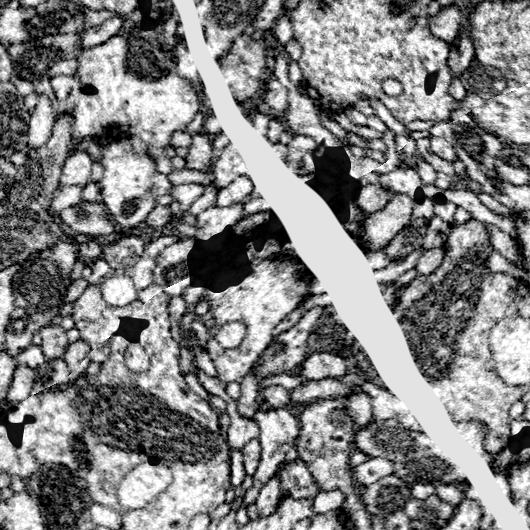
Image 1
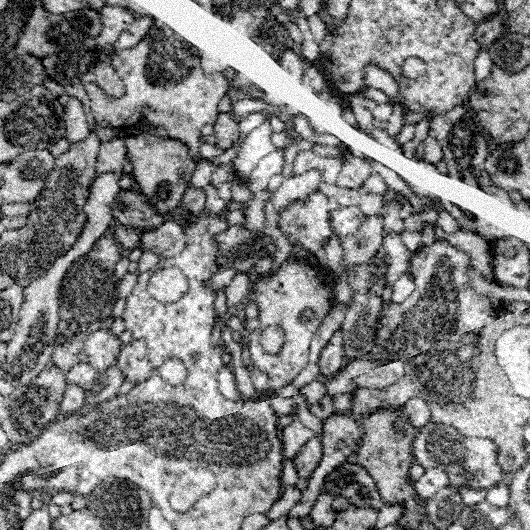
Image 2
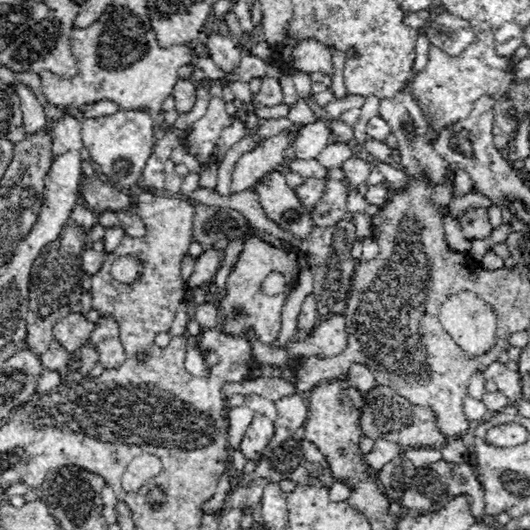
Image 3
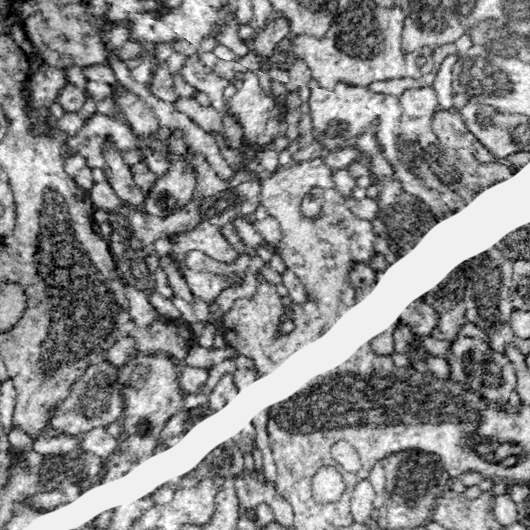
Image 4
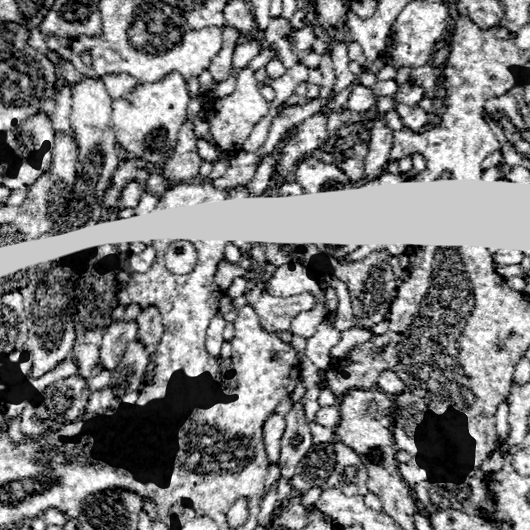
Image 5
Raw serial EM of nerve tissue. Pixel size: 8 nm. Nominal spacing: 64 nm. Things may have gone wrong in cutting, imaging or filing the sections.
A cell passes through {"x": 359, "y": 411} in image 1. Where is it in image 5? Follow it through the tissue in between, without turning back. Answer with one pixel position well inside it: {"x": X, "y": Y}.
{"x": 389, "y": 382}

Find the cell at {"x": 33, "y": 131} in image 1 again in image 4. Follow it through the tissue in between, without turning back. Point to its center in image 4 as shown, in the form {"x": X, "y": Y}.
{"x": 441, "y": 84}

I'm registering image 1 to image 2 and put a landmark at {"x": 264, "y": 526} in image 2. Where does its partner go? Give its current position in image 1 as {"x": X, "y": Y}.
{"x": 215, "y": 524}

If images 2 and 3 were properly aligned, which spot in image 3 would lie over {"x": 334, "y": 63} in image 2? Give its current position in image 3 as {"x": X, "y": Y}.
{"x": 275, "y": 51}

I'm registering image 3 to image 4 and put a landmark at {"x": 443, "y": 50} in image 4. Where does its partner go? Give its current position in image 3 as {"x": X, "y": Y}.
{"x": 28, "y": 77}

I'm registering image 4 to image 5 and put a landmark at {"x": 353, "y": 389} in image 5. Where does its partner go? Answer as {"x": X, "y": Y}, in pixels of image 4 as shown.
{"x": 164, "y": 350}

